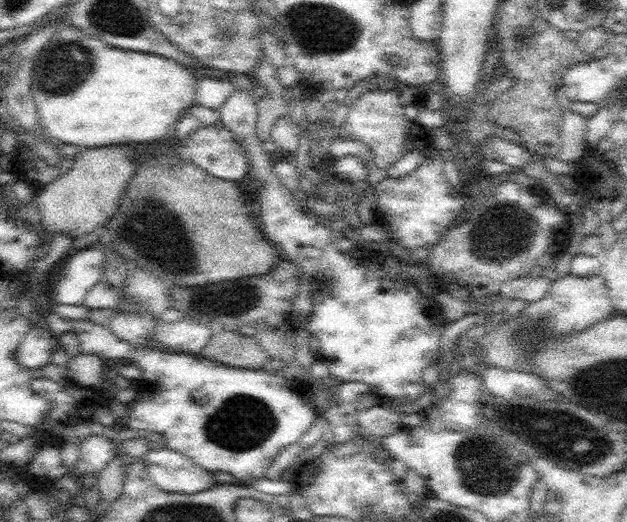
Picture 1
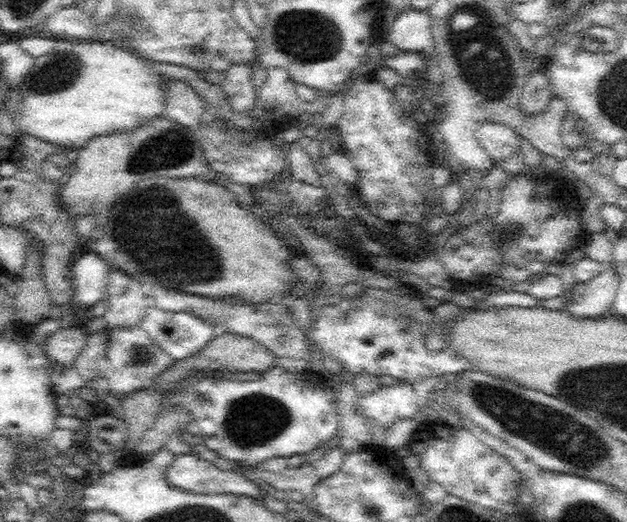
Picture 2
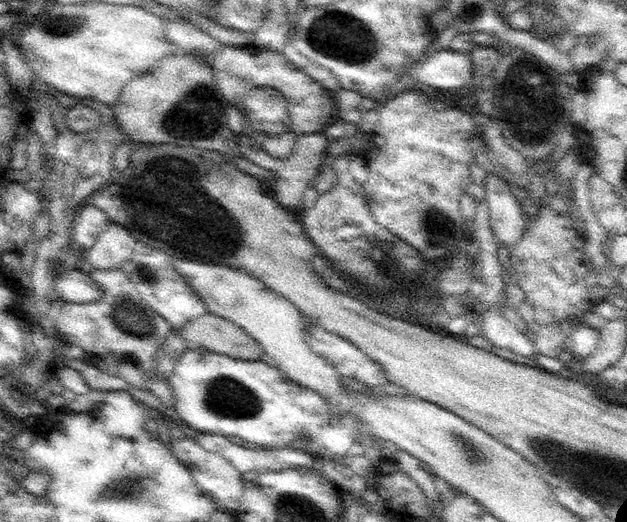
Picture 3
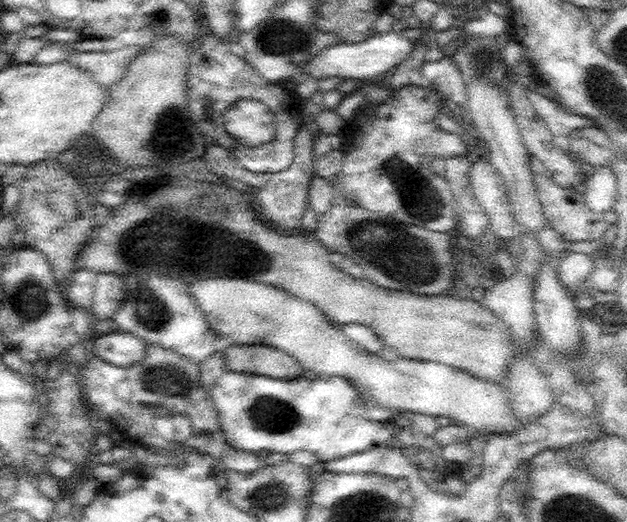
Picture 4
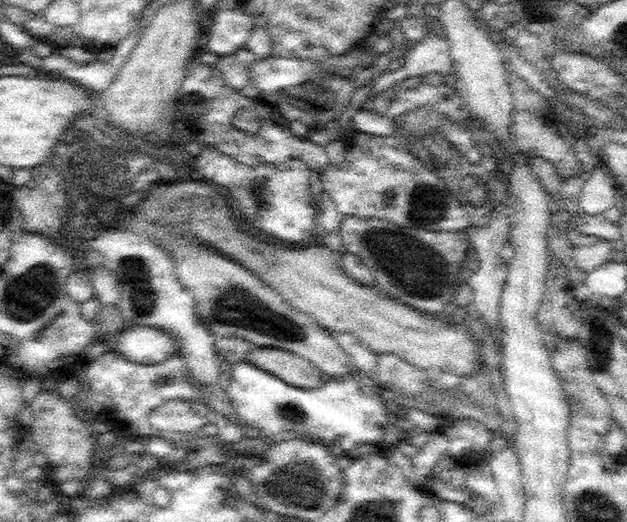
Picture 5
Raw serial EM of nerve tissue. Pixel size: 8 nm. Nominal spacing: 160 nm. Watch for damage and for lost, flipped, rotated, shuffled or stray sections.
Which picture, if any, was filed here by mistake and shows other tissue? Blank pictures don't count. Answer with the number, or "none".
none

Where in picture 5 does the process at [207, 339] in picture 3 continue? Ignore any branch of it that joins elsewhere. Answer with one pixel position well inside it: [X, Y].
[300, 372]

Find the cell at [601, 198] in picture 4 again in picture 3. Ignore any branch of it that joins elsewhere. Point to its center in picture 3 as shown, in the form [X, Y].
[626, 251]

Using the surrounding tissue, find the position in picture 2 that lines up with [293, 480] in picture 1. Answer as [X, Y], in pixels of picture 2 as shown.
[303, 483]

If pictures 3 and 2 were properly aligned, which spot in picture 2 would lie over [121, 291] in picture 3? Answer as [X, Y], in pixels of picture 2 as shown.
[135, 338]

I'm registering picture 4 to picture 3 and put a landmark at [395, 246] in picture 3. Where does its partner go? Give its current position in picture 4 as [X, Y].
[385, 224]

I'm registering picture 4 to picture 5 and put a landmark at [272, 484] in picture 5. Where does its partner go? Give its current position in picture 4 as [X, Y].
[257, 492]

